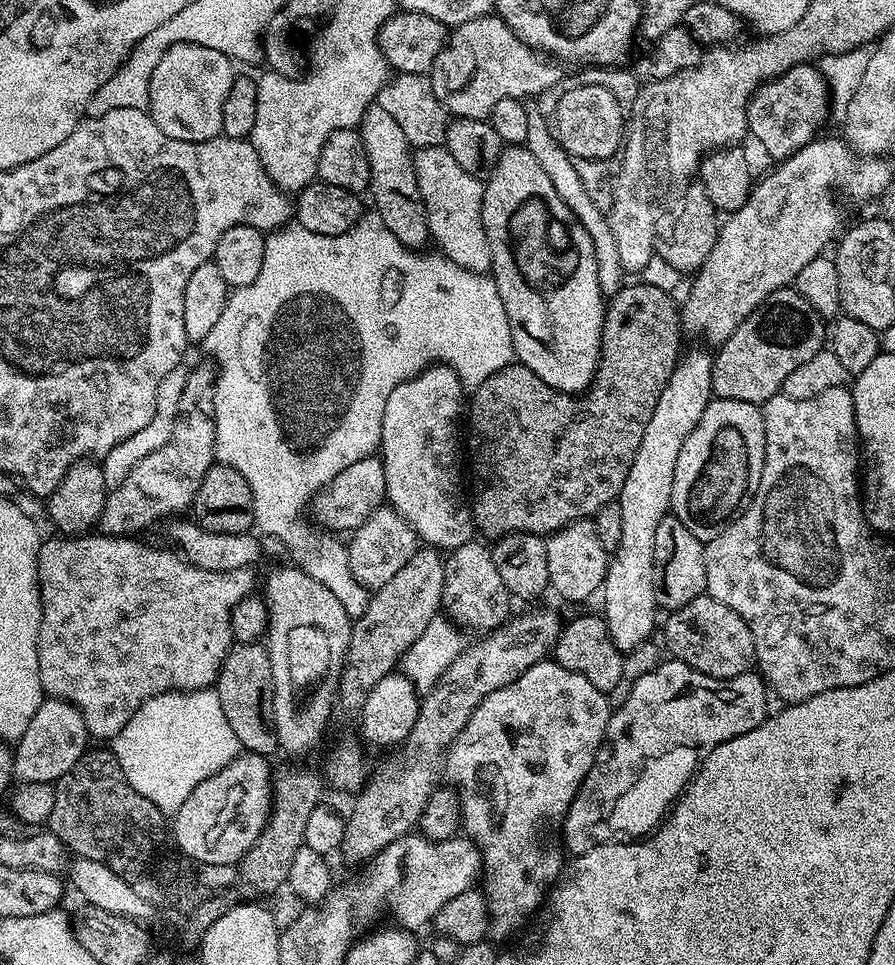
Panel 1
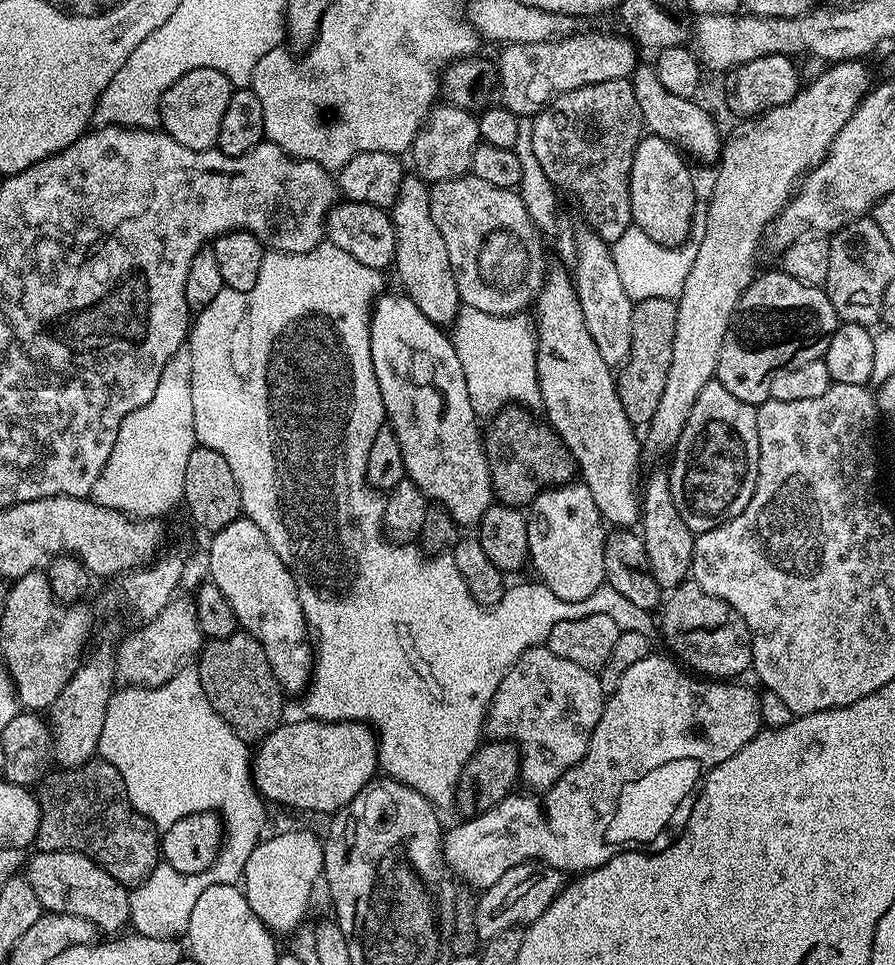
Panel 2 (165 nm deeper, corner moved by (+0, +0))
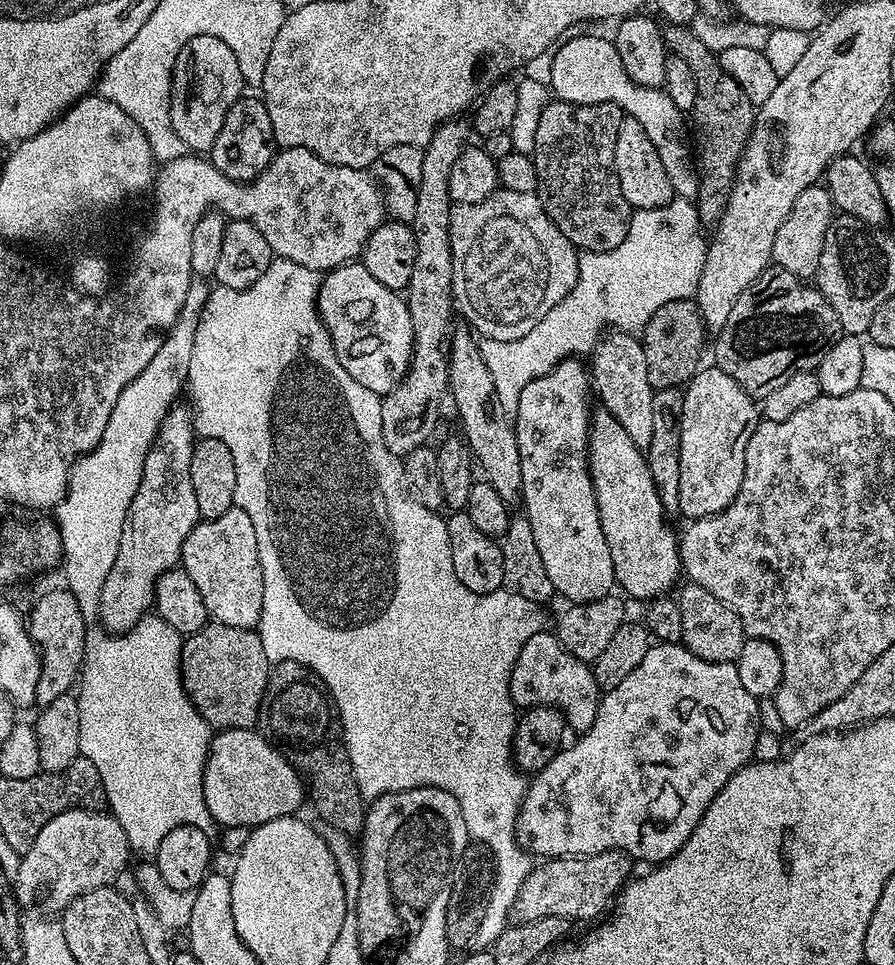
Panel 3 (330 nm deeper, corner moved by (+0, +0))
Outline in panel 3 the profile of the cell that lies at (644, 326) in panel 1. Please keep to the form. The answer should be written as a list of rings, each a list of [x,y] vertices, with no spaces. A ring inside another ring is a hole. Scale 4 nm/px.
[[[695,299],[675,300],[666,302],[646,322],[642,333],[642,343],[646,354],[646,374],[650,378],[653,390],[658,388],[675,388],[687,385],[696,375],[701,363],[700,351],[704,348],[704,331],[706,325]]]

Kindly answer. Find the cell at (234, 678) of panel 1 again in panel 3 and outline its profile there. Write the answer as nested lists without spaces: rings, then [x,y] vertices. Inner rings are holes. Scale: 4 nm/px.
[[[209,622],[187,637],[180,651],[186,694],[200,717],[216,730],[251,728],[261,719],[269,671],[260,633],[250,628]]]

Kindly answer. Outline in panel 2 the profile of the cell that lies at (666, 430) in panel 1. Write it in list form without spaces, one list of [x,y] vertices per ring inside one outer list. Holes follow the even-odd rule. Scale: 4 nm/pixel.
[[[863,59],[841,60],[833,63],[821,76],[805,83],[797,92],[796,97],[777,108],[771,108],[760,116],[745,119],[732,133],[727,133],[723,141],[720,159],[716,172],[716,185],[712,188],[712,201],[706,207],[702,235],[696,244],[694,266],[690,266],[690,274],[686,274],[686,282],[682,286],[682,294],[676,304],[676,329],[674,330],[674,354],[670,357],[670,374],[666,374],[666,387],[662,390],[662,399],[658,402],[658,411],[646,426],[648,432],[642,436],[642,448],[645,453],[660,456],[671,453],[675,449],[678,438],[682,438],[682,430],[686,430],[686,422],[690,418],[690,410],[694,402],[698,402],[698,394],[702,394],[702,386],[706,386],[716,375],[718,358],[722,350],[722,342],[726,338],[732,318],[740,306],[744,292],[757,275],[756,255],[760,252],[760,243],[765,243],[766,233],[770,225],[780,217],[780,212],[792,199],[802,177],[816,167],[828,154],[828,147],[838,138],[838,130],[850,122],[856,113],[860,101],[868,95],[873,87],[874,79],[868,73]]]

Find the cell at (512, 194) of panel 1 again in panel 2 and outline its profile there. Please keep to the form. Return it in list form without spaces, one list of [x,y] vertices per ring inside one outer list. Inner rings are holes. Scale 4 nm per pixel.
[[[564,272],[547,273],[544,286],[534,301],[534,327],[538,337],[536,345],[536,373],[540,387],[540,404],[543,415],[552,429],[559,434],[568,452],[576,462],[579,479],[590,490],[600,515],[617,529],[631,529],[639,521],[642,503],[642,476],[640,480],[640,456],[642,444],[635,436],[634,425],[626,418],[622,402],[616,393],[613,369],[602,358],[590,330],[586,330],[586,318],[582,318],[582,306],[578,302],[576,286],[571,275]]]

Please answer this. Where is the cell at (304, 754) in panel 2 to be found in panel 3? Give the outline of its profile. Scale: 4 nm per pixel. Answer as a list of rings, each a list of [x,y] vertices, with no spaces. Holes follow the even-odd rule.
[[[255,727],[225,728],[213,735],[208,746],[208,757],[204,763],[204,797],[213,821],[224,828],[254,829],[274,818],[299,813],[300,803],[306,800],[306,784],[295,766],[267,735],[259,736],[256,731]]]

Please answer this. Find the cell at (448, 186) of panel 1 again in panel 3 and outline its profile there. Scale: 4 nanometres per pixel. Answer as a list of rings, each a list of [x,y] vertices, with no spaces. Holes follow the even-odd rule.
[[[500,188],[498,194],[487,196],[482,202],[453,204],[448,234],[455,311],[460,311],[467,327],[473,333],[481,332],[484,340],[513,340],[530,334],[542,314],[562,302],[580,276],[577,249],[552,224],[535,192],[518,194],[518,190]]]

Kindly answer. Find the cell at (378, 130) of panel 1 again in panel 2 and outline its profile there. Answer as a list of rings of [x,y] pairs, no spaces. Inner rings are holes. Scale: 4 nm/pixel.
[[[415,174],[405,175],[398,190],[398,198],[390,209],[396,235],[394,272],[400,275],[400,280],[404,283],[403,295],[409,296],[414,306],[418,306],[418,310],[430,318],[430,322],[448,326],[460,313],[462,305],[446,241],[442,239],[442,234],[438,234],[438,226],[434,226],[434,218],[430,214],[431,197],[429,185],[425,181]]]

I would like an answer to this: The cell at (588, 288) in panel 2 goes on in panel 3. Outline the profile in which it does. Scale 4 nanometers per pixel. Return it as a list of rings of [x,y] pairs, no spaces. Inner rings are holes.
[[[615,330],[609,333],[609,336],[608,333],[601,335],[590,353],[590,384],[594,389],[595,399],[596,396],[600,399],[599,407],[616,419],[618,426],[630,436],[630,442],[644,450],[650,442],[650,402],[654,391],[646,374],[644,345],[633,333]]]

